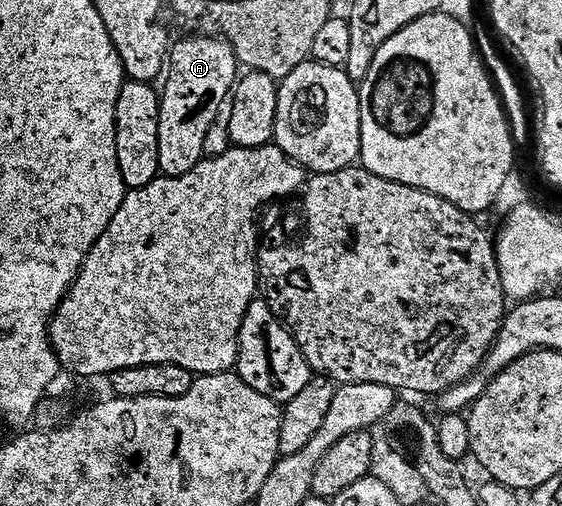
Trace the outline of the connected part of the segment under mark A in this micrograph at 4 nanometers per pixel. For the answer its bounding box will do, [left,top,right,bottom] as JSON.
[159,36,241,178]

